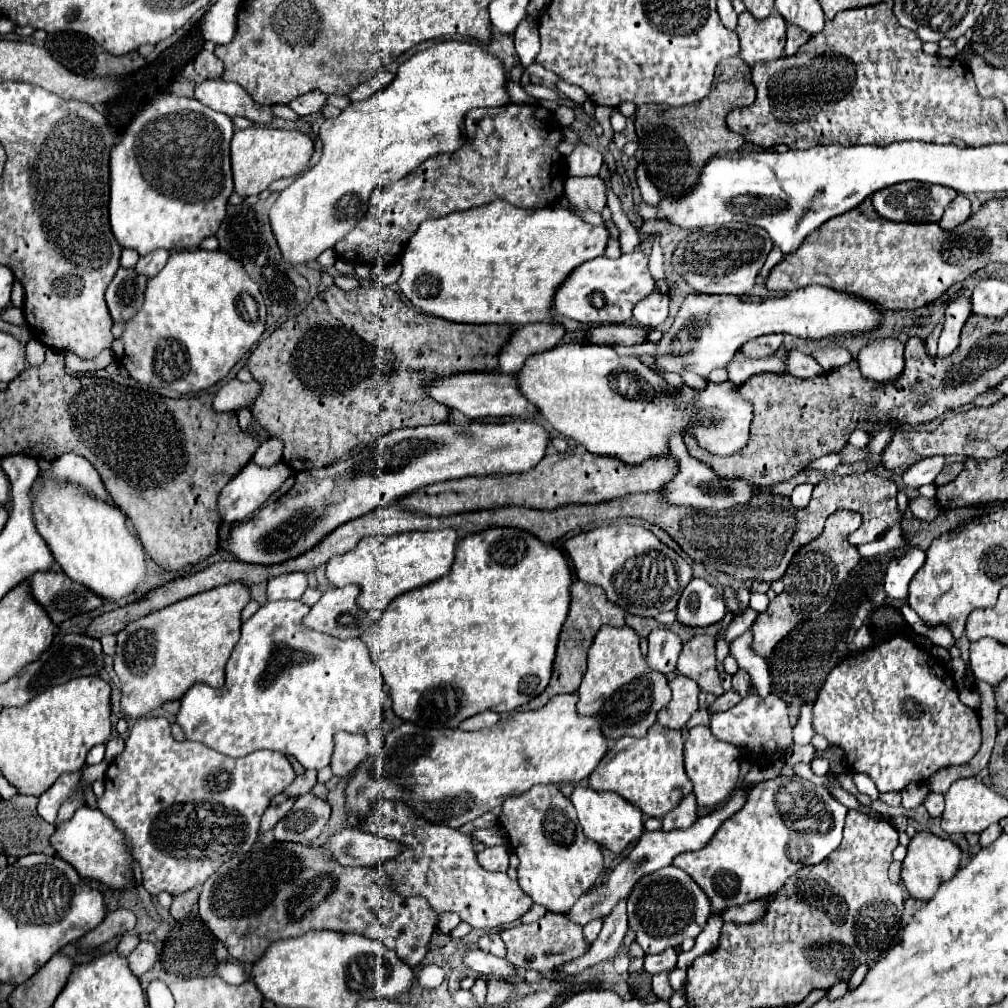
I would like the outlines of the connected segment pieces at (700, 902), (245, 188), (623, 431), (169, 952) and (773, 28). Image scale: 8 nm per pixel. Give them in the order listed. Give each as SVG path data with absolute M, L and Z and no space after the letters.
M668 866L654 874L646 874L628 896L628 922L636 932L636 942L646 954L660 954L666 948L680 948L682 940L696 938L708 918L714 914L710 898L702 888L680 868Z
M246 128L238 130L232 138L232 172L234 192L240 196L252 196L264 192L274 180L288 178L302 172L314 154L312 140L298 130L276 128Z
M564 344L542 352L540 356L528 358L518 372L520 390L526 398L540 408L540 414L566 438L582 444L588 452L618 458L626 466L638 466L644 460L658 460L670 454L672 434L692 434L696 444L710 454L730 456L740 452L750 438L752 404L738 394L738 384L706 380L702 392L696 390L674 390L662 376L658 376L648 364L636 356L620 356L610 346L586 346L586 344Z
M186 916L184 920L176 922L176 926L170 930L160 960L168 972L174 972L178 976L212 976L216 974L218 960L216 960L216 938L208 930L208 926L200 920L200 916Z
M744 12L738 16L736 32L740 36L740 58L748 66L784 56L786 22L780 14L774 12L764 20L756 20L750 12Z

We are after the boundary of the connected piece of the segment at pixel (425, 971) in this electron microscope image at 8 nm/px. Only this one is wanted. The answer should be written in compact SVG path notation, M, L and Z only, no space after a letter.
M428 964L418 974L418 982L424 988L436 988L442 982L442 978L444 978L444 970L438 964Z

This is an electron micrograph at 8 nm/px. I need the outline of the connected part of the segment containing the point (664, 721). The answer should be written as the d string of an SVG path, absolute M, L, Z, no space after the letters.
M676 676L670 680L670 690L672 700L658 712L658 724L666 728L684 728L690 716L698 710L700 688L690 678Z

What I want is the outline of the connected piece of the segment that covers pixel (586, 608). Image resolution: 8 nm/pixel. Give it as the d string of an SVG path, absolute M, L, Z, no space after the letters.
M574 582L570 588L570 610L568 618L562 626L558 646L556 646L556 658L554 658L554 670L552 670L552 680L546 686L546 690L536 696L528 706L532 710L540 710L552 696L556 694L572 694L578 690L582 676L586 672L586 652L596 636L596 632L602 626L626 626L626 612L610 602L600 586L594 584L584 584L584 582Z

